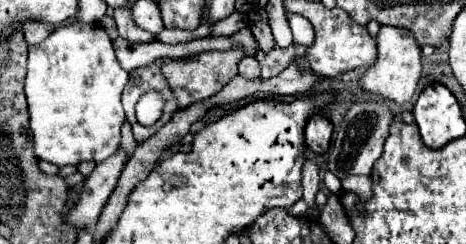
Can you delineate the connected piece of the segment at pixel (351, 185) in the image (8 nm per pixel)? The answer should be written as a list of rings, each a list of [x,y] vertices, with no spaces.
[[[347,176],[343,180],[343,190],[347,192],[355,192],[361,200],[369,198],[369,192],[371,192],[372,181],[369,176]]]

